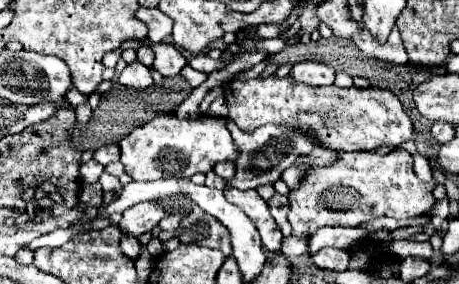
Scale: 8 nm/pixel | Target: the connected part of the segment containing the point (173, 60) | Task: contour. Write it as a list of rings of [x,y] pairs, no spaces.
[[[154,43],[152,51],[156,55],[154,59],[154,69],[160,71],[164,77],[178,75],[182,67],[186,65],[186,57],[180,53],[180,49],[172,43]]]

